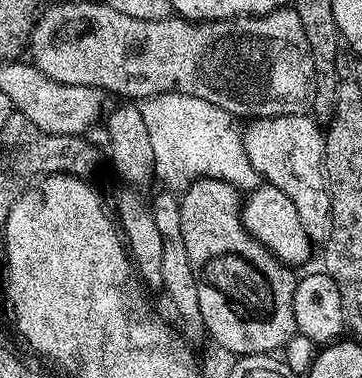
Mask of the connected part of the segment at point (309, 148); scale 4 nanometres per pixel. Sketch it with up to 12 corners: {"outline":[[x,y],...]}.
{"outline":[[312,114],[244,124],[254,172],[291,197],[307,237],[332,227],[325,137]]}

